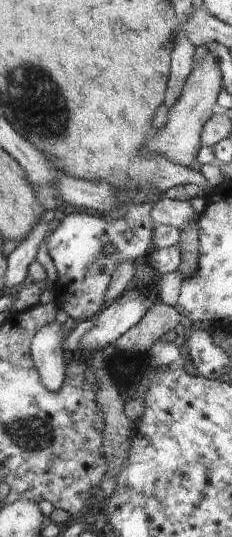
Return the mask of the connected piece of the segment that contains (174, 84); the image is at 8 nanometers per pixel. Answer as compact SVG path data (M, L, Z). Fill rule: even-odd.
M184 34L176 36L176 46L171 54L170 76L165 92L164 103L168 109L173 108L182 94L184 83L192 72L195 52L196 47L190 44L190 40Z

